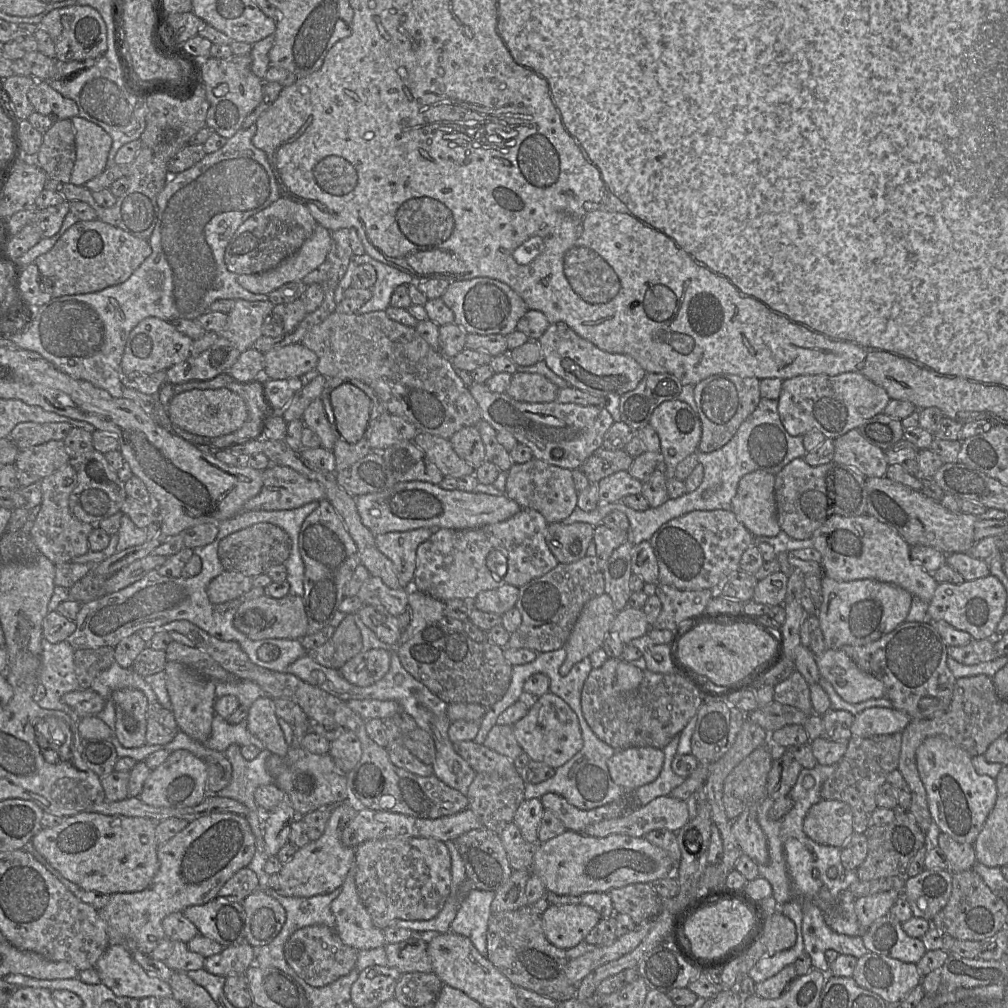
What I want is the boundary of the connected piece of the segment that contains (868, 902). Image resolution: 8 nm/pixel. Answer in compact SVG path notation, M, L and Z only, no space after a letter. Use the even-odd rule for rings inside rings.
M889 890L855 899L855 913L861 930L866 930L877 919L889 915L899 896L899 891Z

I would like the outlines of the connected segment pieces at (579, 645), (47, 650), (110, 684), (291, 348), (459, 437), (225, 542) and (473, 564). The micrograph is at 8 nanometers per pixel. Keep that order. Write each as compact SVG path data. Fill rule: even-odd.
M606 592L584 605L564 645L567 657L560 668L561 675L567 675L573 665L602 648L617 613Z
M42 637L41 666L39 684L46 689L46 694L37 704L48 710L60 710L72 720L78 720L77 714L64 702L64 694L81 690L75 671L75 649L66 641L50 643Z
M116 662L94 678L90 689L105 699L110 699L114 691L126 688L140 690L148 703L159 703L155 692L143 677L132 669L121 667Z
M294 343L264 353L264 379L301 378L315 371L317 355L301 343Z
M476 426L464 427L449 441L458 456L475 469L486 461L484 444Z
M259 522L222 539L218 545L218 557L224 570L256 577L266 574L274 566L284 564L290 556L291 547L292 541L282 528L271 523Z
M522 508L513 517L494 524L471 529L439 528L417 548L411 588L442 601L454 598L472 601L480 592L503 585L520 588L533 579L544 576L559 564L546 543L547 527L548 522L541 513Z

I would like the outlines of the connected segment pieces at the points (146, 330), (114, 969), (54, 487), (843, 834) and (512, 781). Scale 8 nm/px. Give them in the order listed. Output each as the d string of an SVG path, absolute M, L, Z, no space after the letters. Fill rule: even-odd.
M157 317L143 319L129 334L121 361L122 376L148 375L184 362L190 357L193 339L179 332L171 323Z
M109 944L95 967L100 981L116 996L141 999L172 997L168 982L149 975L136 963L125 946Z
M66 464L41 481L42 501L33 521L30 537L40 554L46 556L54 564L72 562L73 558L90 551L88 536L93 524L78 520L69 509L69 496L77 485L77 472L73 465Z
M820 800L803 821L805 835L817 844L842 848L855 833L851 808L837 800Z
M476 773L466 797L468 808L475 813L482 826L499 834L508 823L513 822L519 805L526 799L525 782L519 775L502 777L497 773Z

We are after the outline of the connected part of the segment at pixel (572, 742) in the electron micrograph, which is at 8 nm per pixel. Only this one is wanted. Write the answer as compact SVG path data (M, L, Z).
M548 692L537 698L527 714L512 725L514 736L530 759L554 769L567 763L583 747L579 719L573 709L559 696Z

